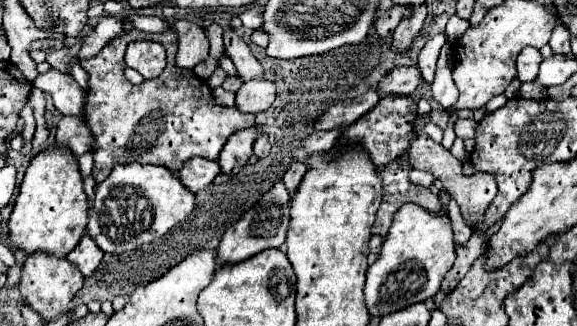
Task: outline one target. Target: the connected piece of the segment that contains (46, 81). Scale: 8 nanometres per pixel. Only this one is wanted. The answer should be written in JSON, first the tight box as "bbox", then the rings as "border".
{"bbox":[33,69,87,119],"border":[[[49,69],[47,73],[39,75],[33,81],[33,87],[41,89],[45,93],[51,93],[53,105],[55,105],[55,109],[59,109],[61,115],[75,115],[75,117],[83,119],[87,95],[71,75]]]}

